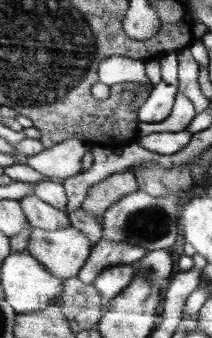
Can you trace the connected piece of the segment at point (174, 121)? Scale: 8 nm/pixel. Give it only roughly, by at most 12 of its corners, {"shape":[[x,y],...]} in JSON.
{"shape":[[179,91],[162,122],[138,124],[138,136],[183,132],[196,116],[194,104]]}

